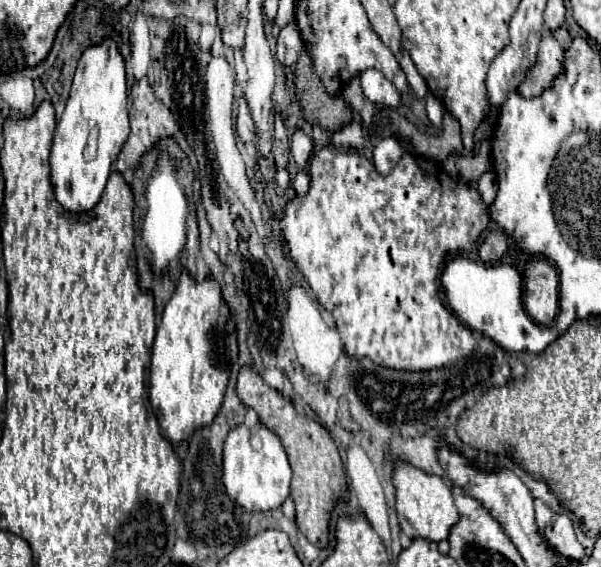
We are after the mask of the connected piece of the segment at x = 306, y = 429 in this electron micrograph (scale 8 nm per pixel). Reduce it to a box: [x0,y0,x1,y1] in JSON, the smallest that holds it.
[237,366,347,548]

